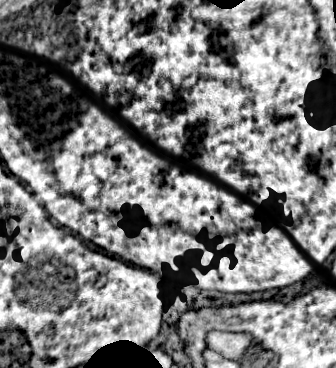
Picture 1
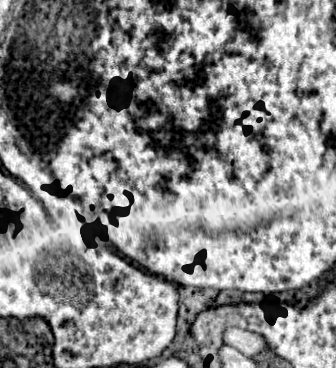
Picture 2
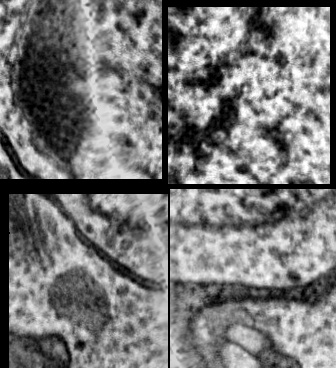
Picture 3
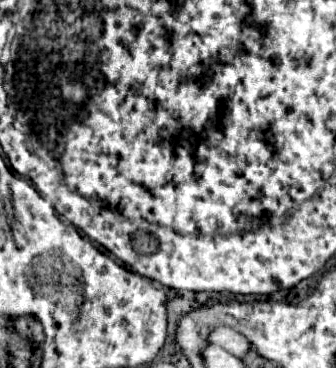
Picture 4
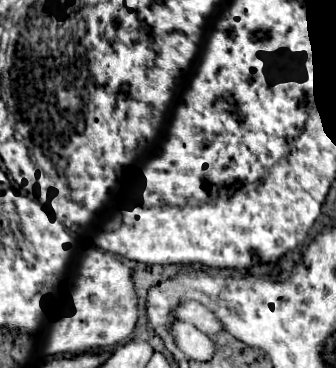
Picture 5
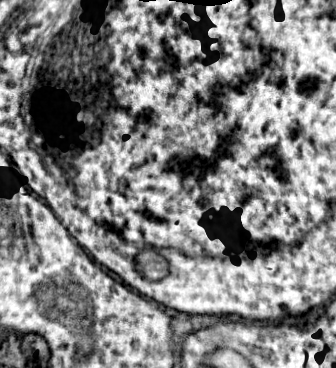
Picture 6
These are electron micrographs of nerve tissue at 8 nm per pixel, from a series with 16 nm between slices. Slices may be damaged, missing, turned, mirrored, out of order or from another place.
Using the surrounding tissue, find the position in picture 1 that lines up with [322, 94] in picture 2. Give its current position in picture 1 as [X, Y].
[298, 119]

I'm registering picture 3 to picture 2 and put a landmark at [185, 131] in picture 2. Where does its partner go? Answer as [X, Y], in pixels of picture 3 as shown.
[197, 128]

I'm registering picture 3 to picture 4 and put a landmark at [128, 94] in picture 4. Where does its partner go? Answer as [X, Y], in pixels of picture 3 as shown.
[133, 80]

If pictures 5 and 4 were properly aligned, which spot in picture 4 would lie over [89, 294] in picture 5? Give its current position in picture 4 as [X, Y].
[120, 318]

